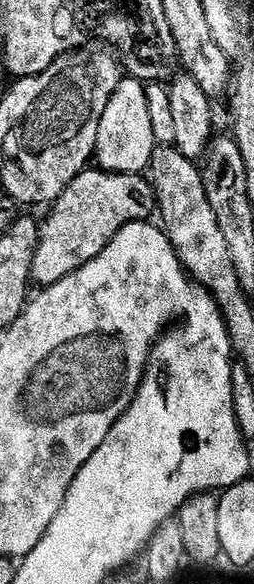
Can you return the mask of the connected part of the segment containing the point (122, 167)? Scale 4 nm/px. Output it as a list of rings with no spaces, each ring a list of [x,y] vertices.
[[[124,77],[102,113],[94,149],[95,162],[103,172],[141,174],[147,170],[156,146],[147,109],[145,84],[141,80]]]

